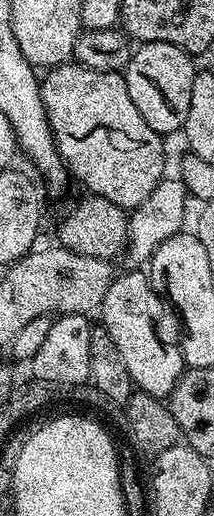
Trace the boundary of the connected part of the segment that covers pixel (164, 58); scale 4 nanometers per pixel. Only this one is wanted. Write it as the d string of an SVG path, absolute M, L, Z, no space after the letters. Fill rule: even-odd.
M167 42L141 44L138 49L138 52L136 49L130 55L129 62L123 69L127 94L131 94L135 110L143 114L143 122L147 122L151 130L162 134L180 133L187 122L187 110L191 110L191 86L195 75L194 57L179 46L171 46Z

